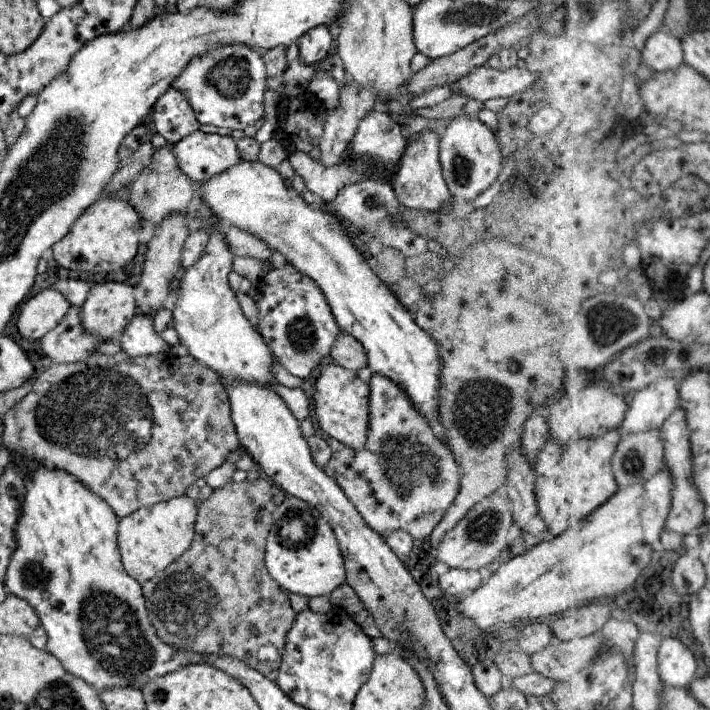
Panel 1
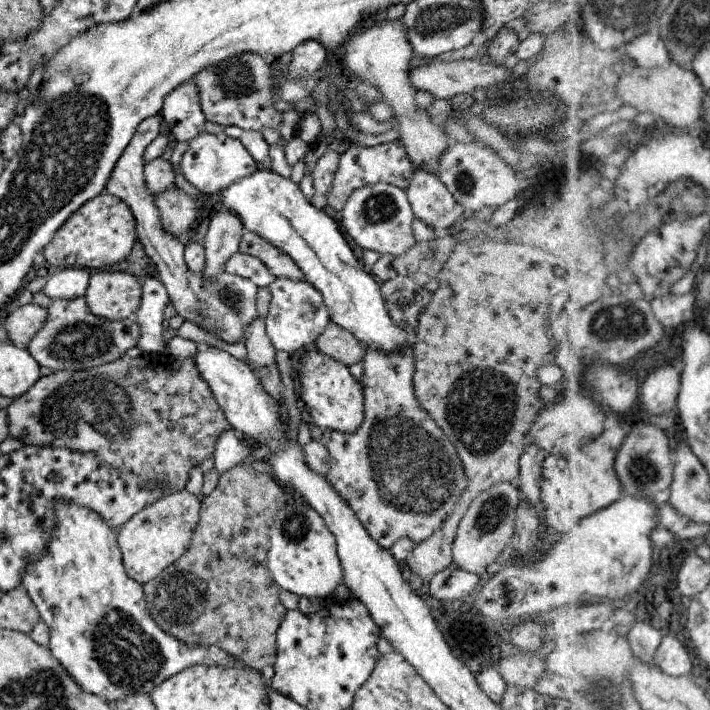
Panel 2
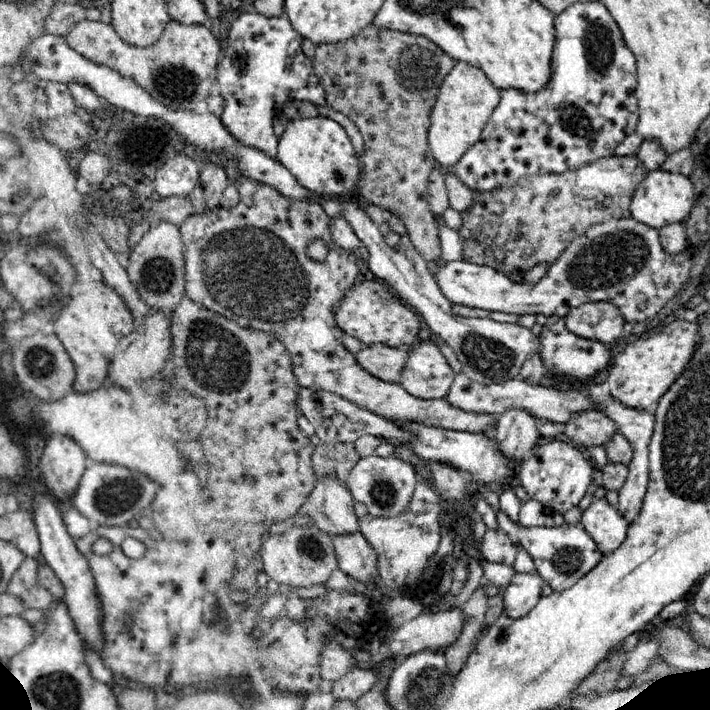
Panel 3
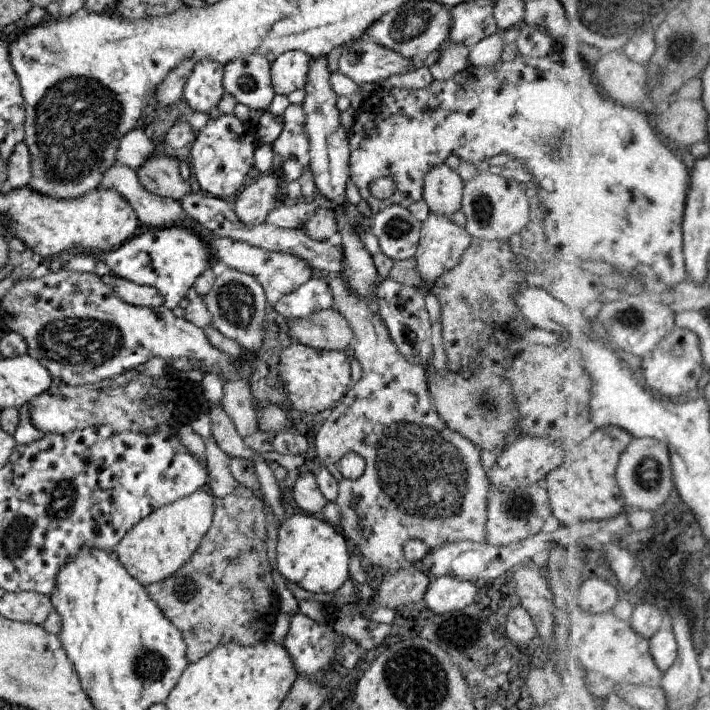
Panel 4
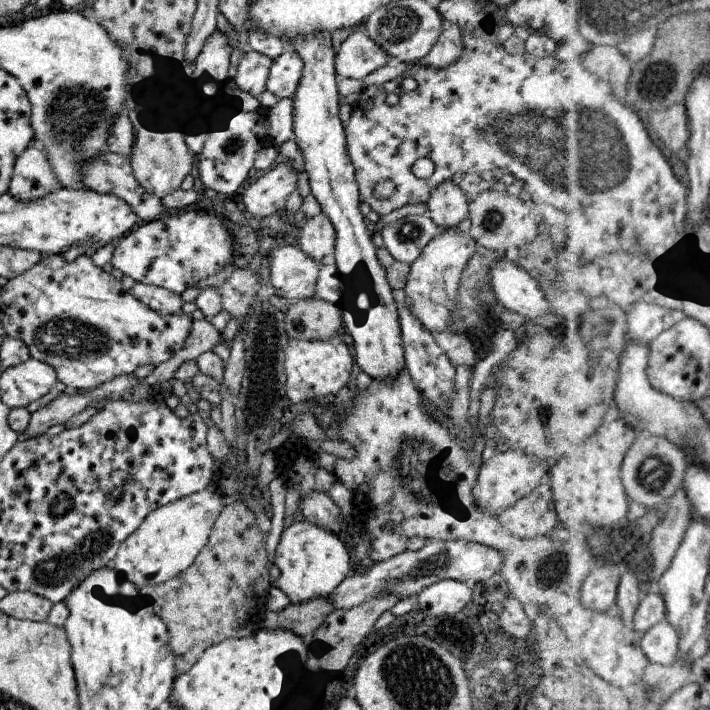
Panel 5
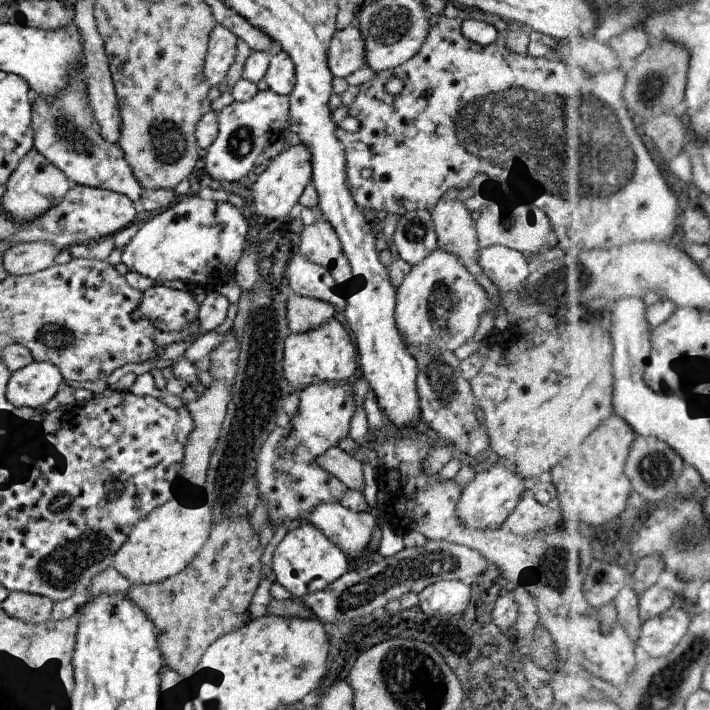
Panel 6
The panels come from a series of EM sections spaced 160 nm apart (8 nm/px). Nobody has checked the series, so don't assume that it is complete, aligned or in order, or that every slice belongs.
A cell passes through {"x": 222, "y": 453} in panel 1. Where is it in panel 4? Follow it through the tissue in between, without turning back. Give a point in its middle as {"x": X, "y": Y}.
{"x": 130, "y": 402}

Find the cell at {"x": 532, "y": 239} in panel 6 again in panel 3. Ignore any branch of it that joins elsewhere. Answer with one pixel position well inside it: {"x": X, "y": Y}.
{"x": 305, "y": 556}

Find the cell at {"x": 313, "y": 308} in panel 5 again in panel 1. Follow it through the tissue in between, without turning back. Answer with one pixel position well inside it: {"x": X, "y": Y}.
{"x": 346, "y": 352}

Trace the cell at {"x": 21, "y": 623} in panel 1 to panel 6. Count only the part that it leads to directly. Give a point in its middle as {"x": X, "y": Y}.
{"x": 32, "y": 609}

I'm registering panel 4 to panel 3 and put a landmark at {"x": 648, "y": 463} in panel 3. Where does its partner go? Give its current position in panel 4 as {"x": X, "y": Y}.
{"x": 129, "y": 139}

